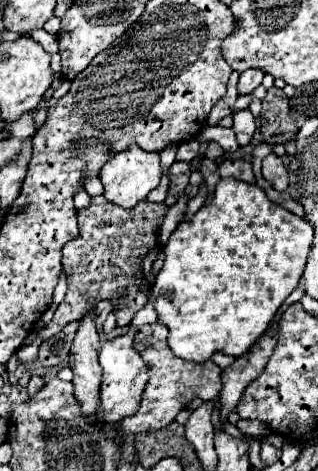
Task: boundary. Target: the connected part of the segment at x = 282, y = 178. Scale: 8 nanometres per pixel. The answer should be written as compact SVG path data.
M270 153L264 161L262 161L262 175L264 179L276 189L276 191L284 191L288 187L288 171L282 163L282 159L274 153Z

